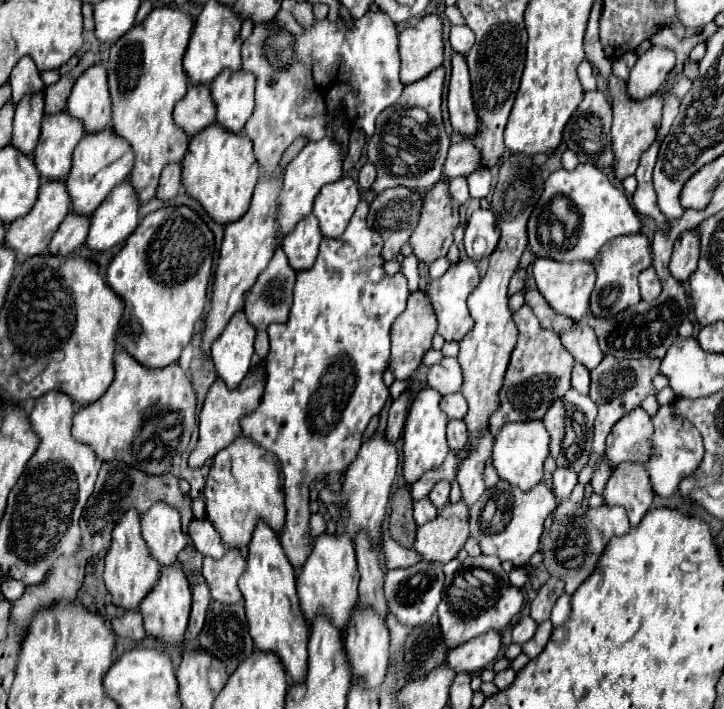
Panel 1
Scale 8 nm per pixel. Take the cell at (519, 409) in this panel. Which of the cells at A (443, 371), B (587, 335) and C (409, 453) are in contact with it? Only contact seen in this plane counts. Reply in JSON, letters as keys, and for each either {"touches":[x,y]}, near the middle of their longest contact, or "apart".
{"A":"apart","B":{"touches":[566,347]},"C":"apart"}

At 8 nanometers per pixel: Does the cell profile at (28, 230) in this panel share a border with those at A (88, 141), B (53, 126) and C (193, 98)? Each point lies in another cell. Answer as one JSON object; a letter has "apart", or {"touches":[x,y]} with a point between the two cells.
{"A":{"touches":[68,194]},"B":{"touches":[54,179]},"C":"apart"}

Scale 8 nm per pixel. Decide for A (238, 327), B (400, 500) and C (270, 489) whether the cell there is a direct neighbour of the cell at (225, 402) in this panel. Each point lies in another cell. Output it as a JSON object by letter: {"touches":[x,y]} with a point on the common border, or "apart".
{"A":{"touches":[238,385]},"B":"apart","C":{"touches":[225,446]}}

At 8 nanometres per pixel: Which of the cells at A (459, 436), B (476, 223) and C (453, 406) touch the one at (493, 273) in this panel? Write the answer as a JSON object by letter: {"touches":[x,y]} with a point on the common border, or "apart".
{"A":{"touches":[467,429]},"B":{"touches":[496,228]},"C":{"touches":[466,404]}}

